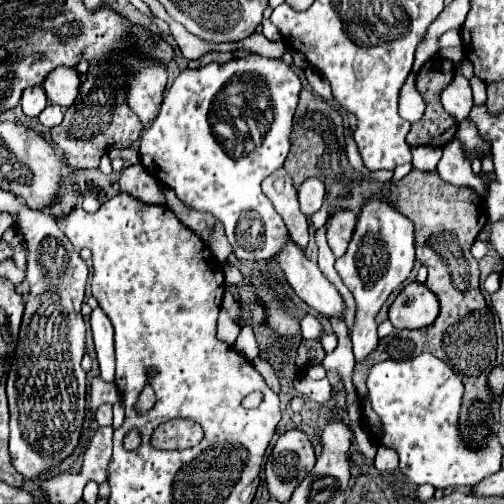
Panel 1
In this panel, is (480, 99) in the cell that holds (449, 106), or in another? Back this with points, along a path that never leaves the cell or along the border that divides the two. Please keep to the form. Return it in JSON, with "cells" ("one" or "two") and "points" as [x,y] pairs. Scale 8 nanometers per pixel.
{"cells":"two","points":[[469,79],[471,90],[473,93],[473,102],[475,106]]}

